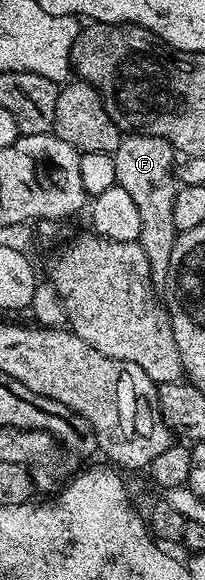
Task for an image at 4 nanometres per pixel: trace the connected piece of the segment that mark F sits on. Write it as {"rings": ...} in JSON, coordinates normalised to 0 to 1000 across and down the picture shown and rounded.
{"rings":[[[620,229],[585,241],[551,269],[566,284],[561,317],[610,322],[610,329],[649,336],[649,350],[668,350],[668,366],[688,369],[673,417],[707,433],[707,447],[727,447],[737,484],[761,495],[810,493],[824,447],[844,447],[844,419],[863,407],[844,384],[844,343],[863,324],[859,259],[766,233]]]}

